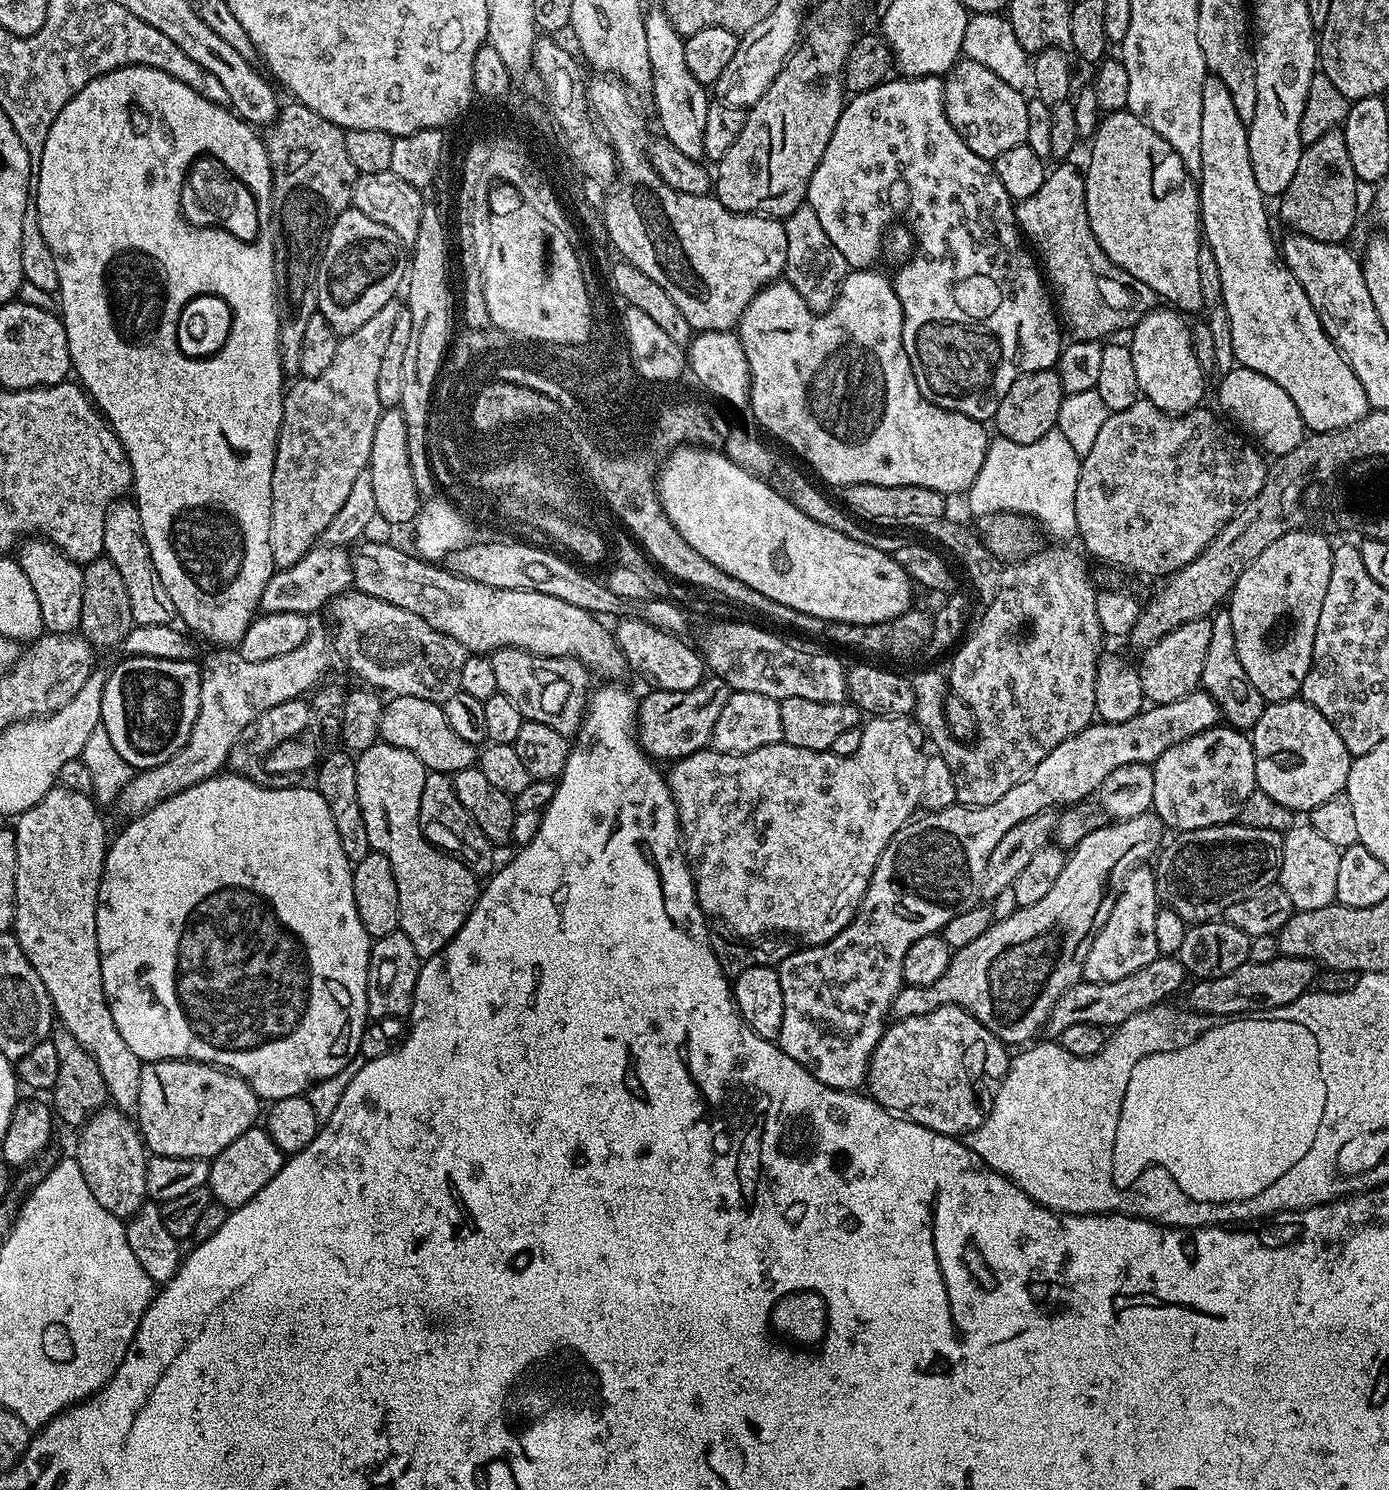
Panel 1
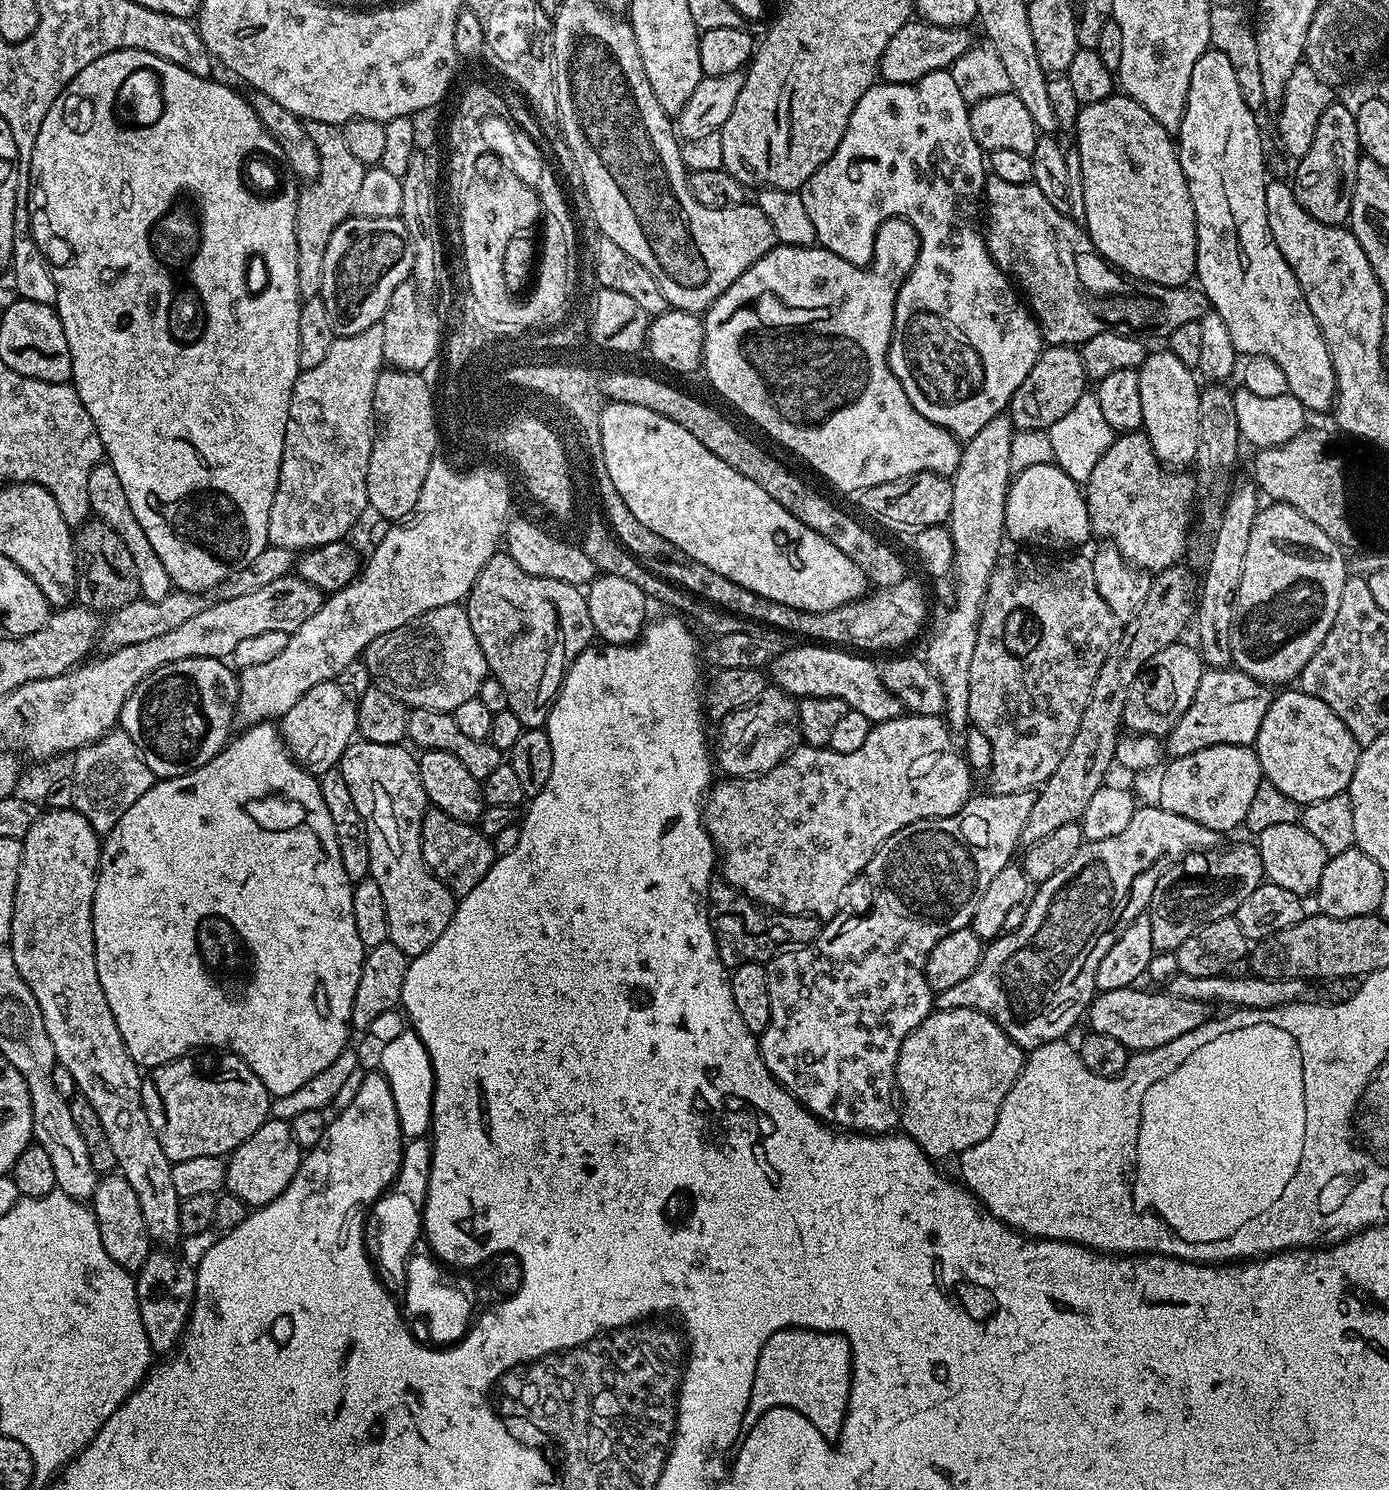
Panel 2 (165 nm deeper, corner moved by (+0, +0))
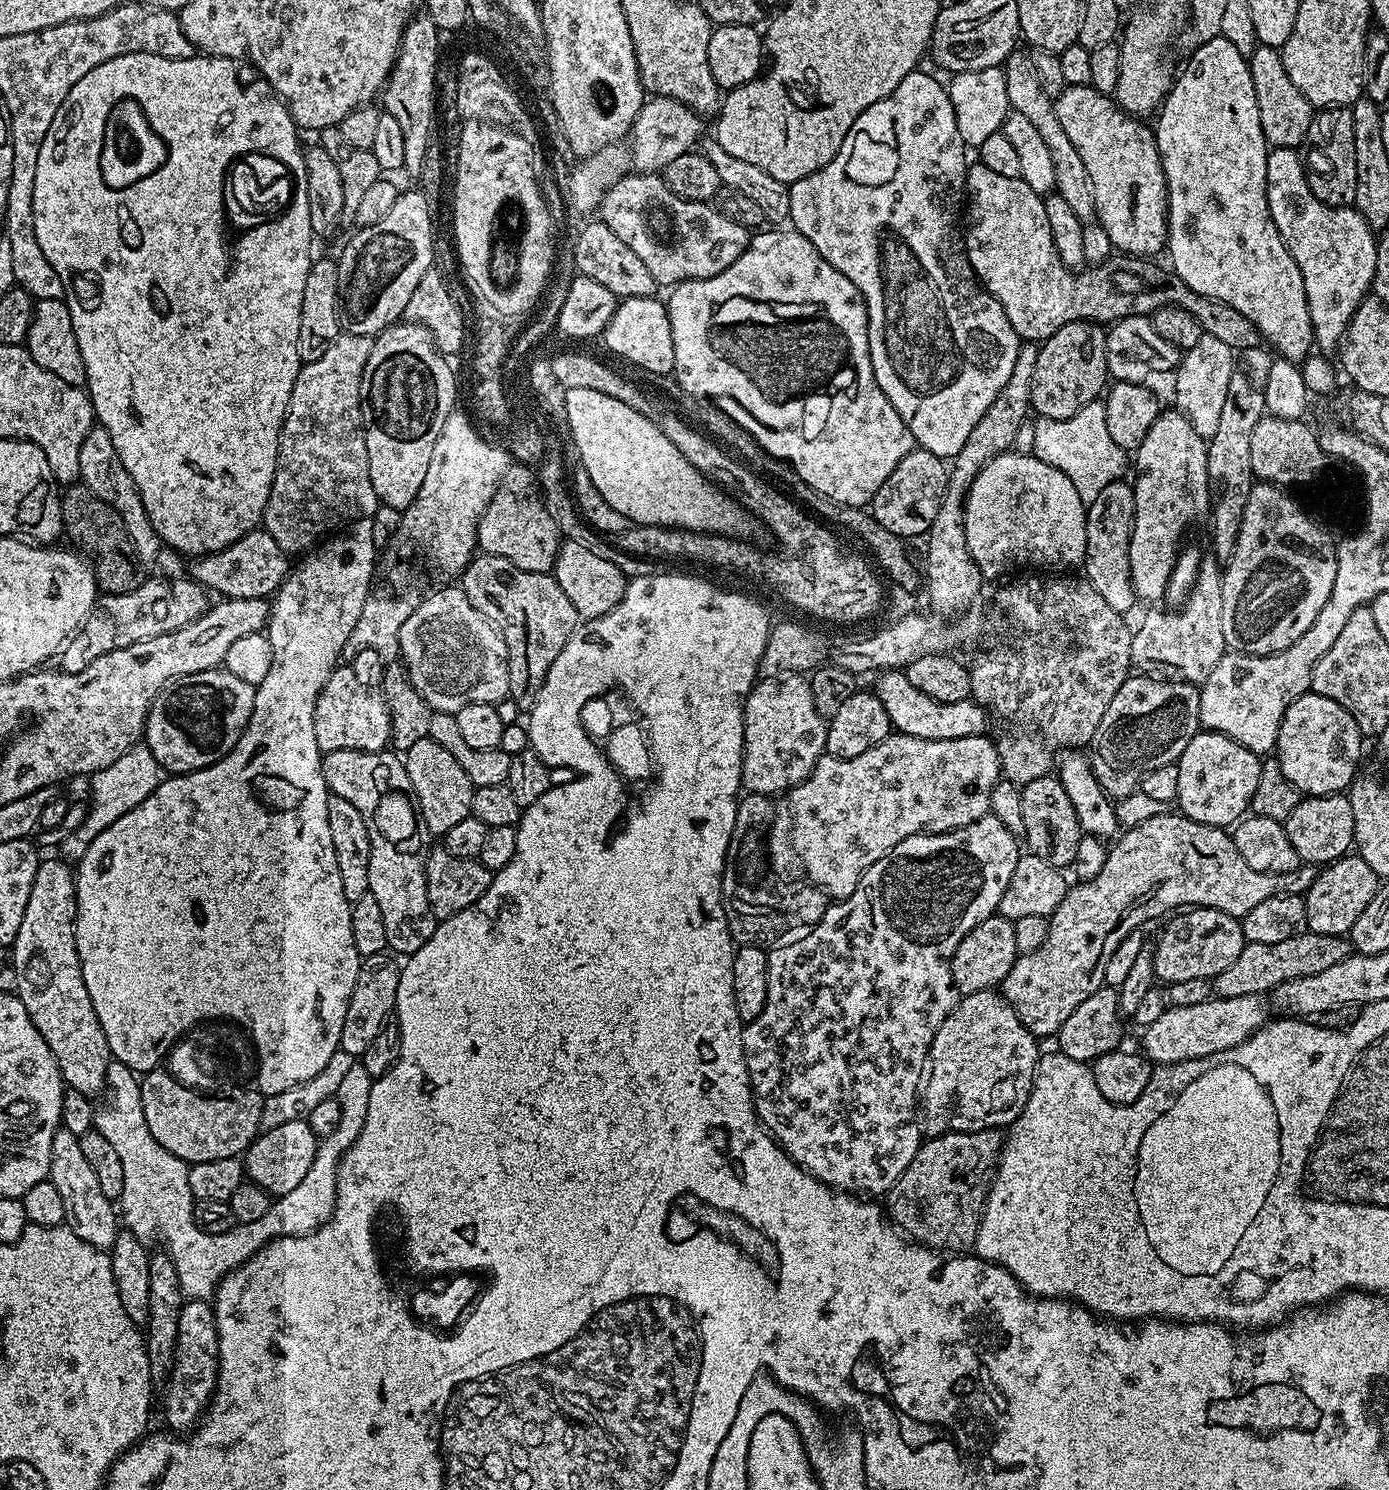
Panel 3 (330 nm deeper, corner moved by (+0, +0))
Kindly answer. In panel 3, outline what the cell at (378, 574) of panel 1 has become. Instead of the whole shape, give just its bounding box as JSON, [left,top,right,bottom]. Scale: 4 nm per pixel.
[191,530,290,600]

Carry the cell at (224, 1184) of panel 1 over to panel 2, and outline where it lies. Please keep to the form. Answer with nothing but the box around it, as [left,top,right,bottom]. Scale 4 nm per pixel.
[224,1118,302,1209]

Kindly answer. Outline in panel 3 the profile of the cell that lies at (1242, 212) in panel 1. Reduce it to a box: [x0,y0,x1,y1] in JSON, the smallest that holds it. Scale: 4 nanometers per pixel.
[1154,35,1314,362]

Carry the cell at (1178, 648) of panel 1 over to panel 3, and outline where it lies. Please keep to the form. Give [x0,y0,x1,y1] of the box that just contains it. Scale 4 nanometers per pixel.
[1090,674,1201,798]

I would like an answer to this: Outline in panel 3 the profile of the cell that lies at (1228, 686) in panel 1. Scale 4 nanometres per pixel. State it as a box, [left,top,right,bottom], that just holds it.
[1207,370,1266,562]

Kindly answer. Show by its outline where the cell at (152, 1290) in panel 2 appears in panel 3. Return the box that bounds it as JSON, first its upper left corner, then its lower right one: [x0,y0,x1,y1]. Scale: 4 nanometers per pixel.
[164,1299,220,1434]

